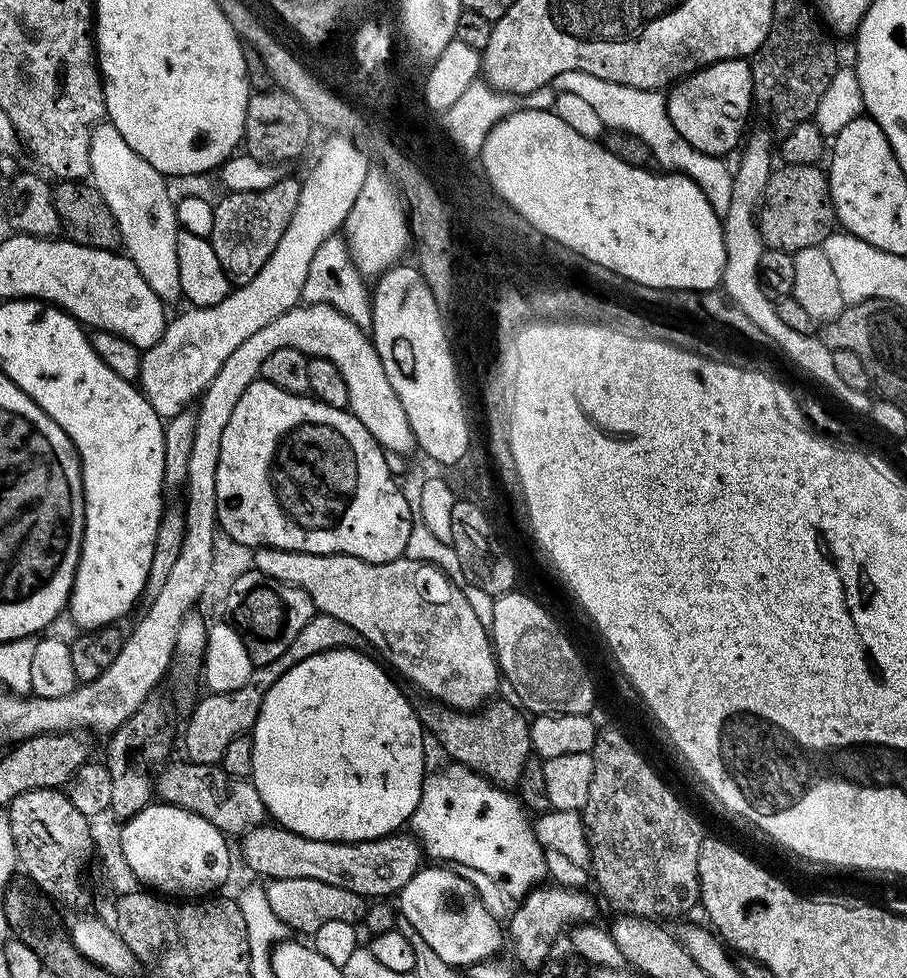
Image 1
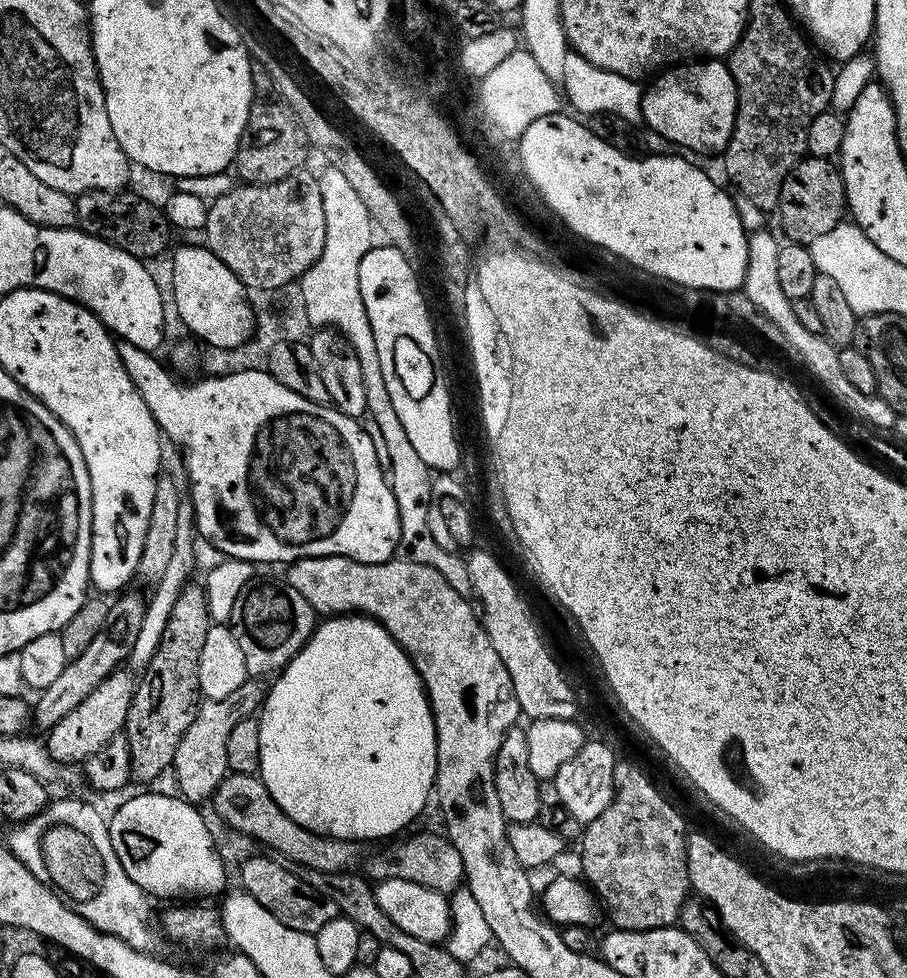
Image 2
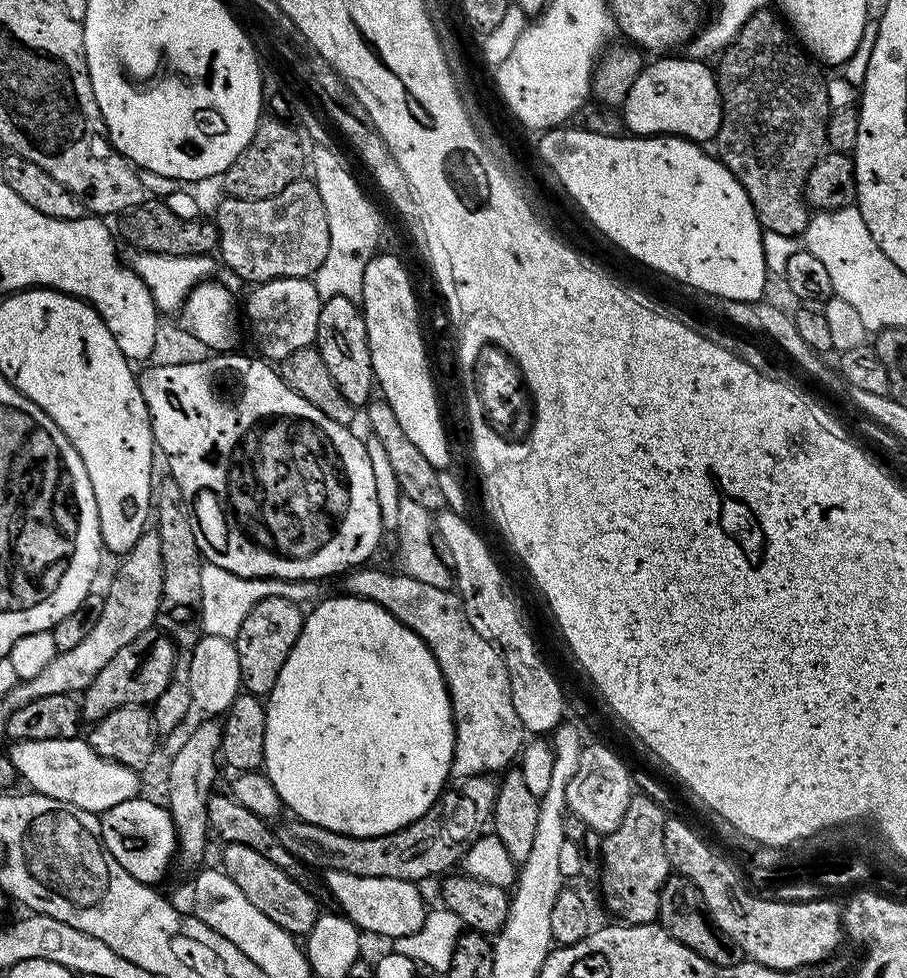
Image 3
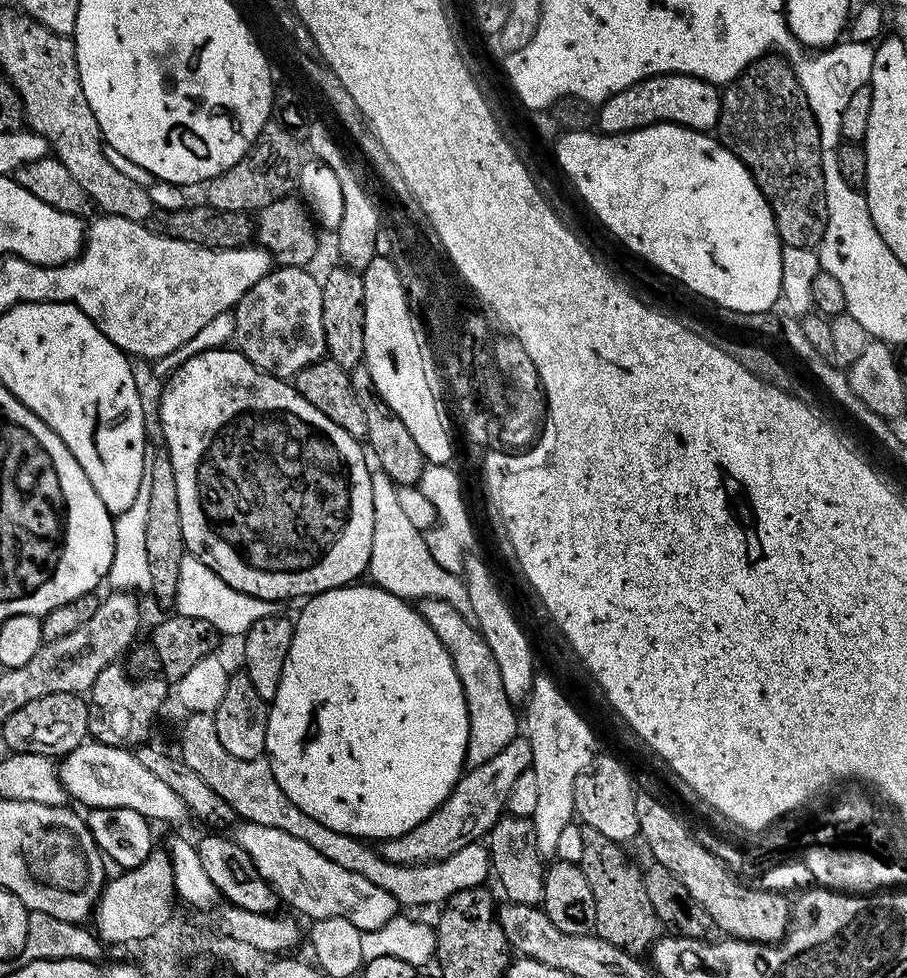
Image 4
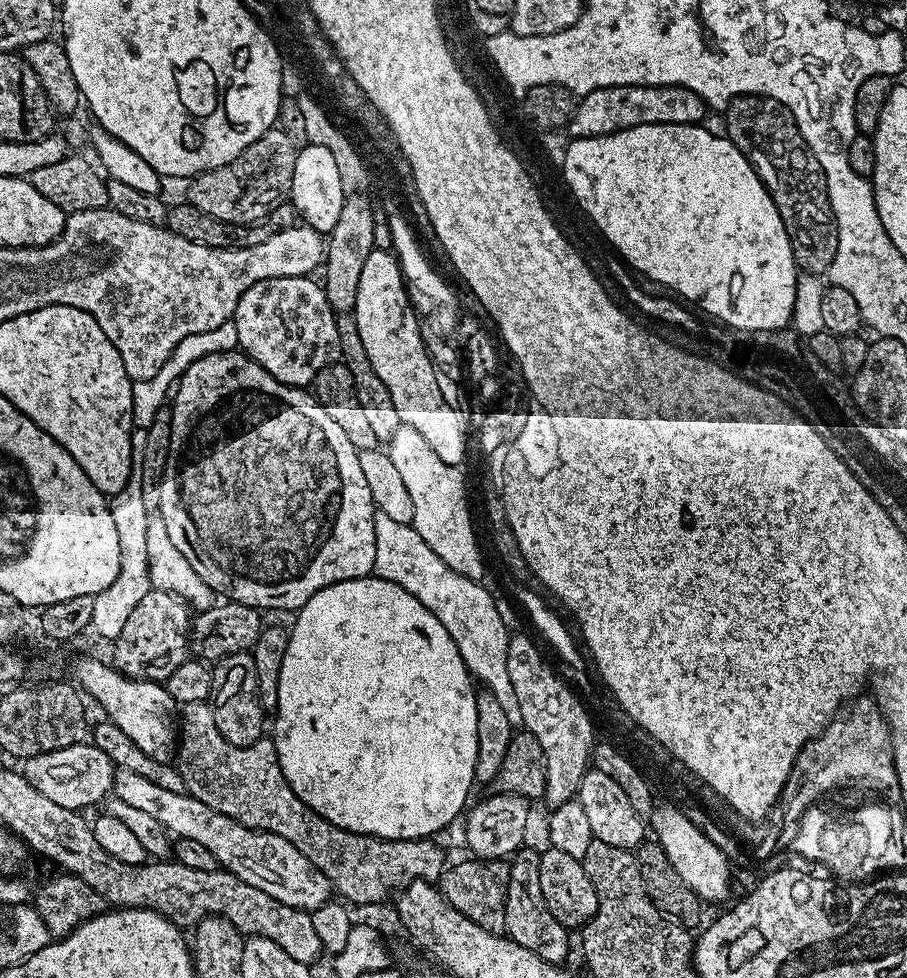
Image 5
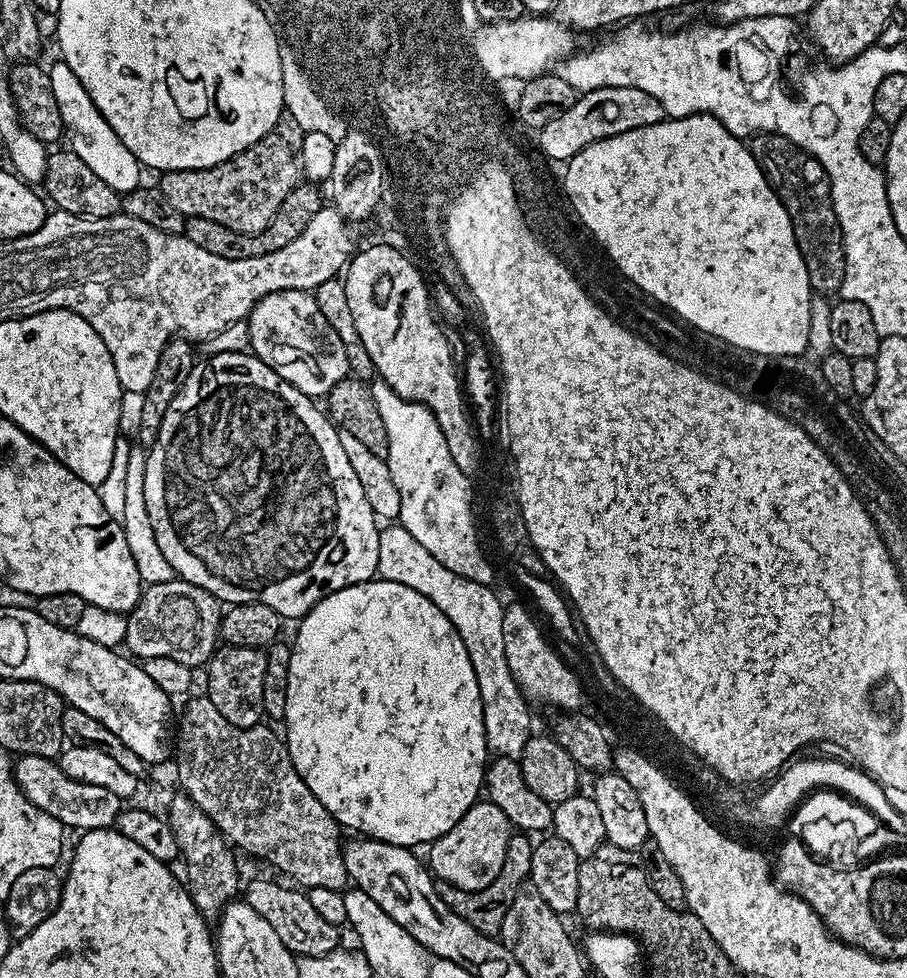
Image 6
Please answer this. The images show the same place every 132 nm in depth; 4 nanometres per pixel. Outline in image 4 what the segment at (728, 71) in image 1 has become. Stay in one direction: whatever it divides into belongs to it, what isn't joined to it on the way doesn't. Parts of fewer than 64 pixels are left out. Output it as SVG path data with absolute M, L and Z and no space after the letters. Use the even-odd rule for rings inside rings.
M671 72L665 76L651 76L634 86L614 94L598 108L598 128L601 133L615 134L649 128L651 124L677 124L695 132L711 133L720 117L721 89L697 76Z

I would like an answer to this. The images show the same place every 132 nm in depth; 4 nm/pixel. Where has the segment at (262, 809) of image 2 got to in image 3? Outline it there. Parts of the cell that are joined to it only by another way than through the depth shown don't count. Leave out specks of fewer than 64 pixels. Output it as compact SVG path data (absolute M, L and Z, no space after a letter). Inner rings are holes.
M491 775L465 776L457 779L451 786L445 787L444 791L414 822L410 822L405 828L394 830L390 834L381 836L351 836L350 834L338 834L334 830L326 830L322 826L314 826L310 822L299 818L288 818L284 825L276 828L276 837L282 842L286 851L299 860L309 869L320 868L324 872L349 872L358 874L358 878L398 878L399 880L411 880L421 882L431 876L439 877L461 863L465 852L476 839L485 831L489 823L492 807L496 805L497 781Z

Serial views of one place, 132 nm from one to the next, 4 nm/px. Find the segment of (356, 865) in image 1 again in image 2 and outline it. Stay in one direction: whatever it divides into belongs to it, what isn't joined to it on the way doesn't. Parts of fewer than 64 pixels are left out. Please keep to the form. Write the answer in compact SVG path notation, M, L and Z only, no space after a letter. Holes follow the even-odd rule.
M420 832L417 836L407 836L400 838L405 840L397 839L392 842L397 844L374 853L369 860L367 857L366 876L369 881L405 880L445 894L455 893L465 883L462 858L458 855L458 850L454 850L447 835L435 836L432 832Z

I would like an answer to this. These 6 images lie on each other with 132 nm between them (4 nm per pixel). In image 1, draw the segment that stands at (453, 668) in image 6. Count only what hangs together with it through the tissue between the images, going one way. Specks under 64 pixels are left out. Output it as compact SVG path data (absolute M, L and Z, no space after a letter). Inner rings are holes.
M335 648L322 654L314 654L314 658L306 658L290 670L286 670L286 674L282 674L282 678L278 678L278 682L274 682L274 686L270 686L270 690L264 695L264 701L256 719L256 727L250 733L254 746L254 766L250 779L262 798L264 811L279 827L299 836L334 842L377 840L403 829L400 827L403 824L405 827L411 821L420 801L426 775L426 769L424 769L426 729L420 723L417 709L415 707L412 709L407 694L391 680L393 677L386 671L385 665L379 659L371 660L362 653L363 651L355 648Z

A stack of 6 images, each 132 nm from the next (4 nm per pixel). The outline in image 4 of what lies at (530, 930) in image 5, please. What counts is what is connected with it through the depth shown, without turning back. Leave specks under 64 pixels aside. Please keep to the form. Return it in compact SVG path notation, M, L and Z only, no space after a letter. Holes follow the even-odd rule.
M505 814L488 831L486 847L494 880L500 883L507 899L513 904L539 905L544 899L545 865L535 845L535 832L531 819L526 816Z

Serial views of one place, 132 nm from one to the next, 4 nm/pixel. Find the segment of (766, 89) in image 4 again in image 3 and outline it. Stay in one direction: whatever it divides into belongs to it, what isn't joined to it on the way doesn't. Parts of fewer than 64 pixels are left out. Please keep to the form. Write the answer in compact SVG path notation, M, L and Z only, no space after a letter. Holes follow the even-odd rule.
M767 7L746 18L742 30L738 30L731 44L719 53L715 61L717 64L714 64L722 102L722 122L714 141L715 155L746 190L746 198L750 198L750 206L754 206L761 229L797 238L803 237L808 228L810 209L804 202L804 194L798 194L796 188L806 186L806 170L811 170L817 160L812 156L814 142L794 142L794 102L788 100L788 96L792 96L794 90L794 76L802 76L800 60L809 59L807 51L794 39L785 21L771 7Z

